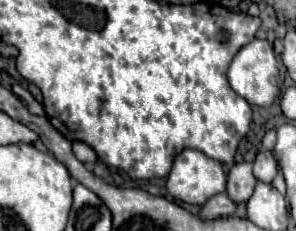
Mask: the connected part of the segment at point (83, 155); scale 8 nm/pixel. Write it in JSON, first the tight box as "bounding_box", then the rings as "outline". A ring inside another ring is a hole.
{"bounding_box":[72,141,97,164],"outline":[[[74,141],[72,150],[77,156],[78,160],[83,163],[94,164],[97,160],[96,153],[88,145],[80,141]]]}

